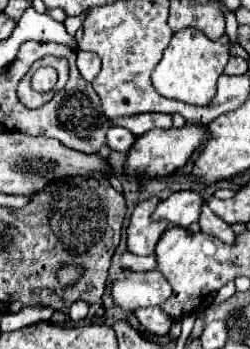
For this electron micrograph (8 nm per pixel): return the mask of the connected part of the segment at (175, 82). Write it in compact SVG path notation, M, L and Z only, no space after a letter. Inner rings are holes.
M193 27L179 29L173 33L169 47L163 53L163 59L155 67L151 79L155 89L171 99L179 99L191 105L207 105L217 93L217 79L223 73L229 61L229 37L223 35L217 41L211 41L203 35L203 31L195 31Z

